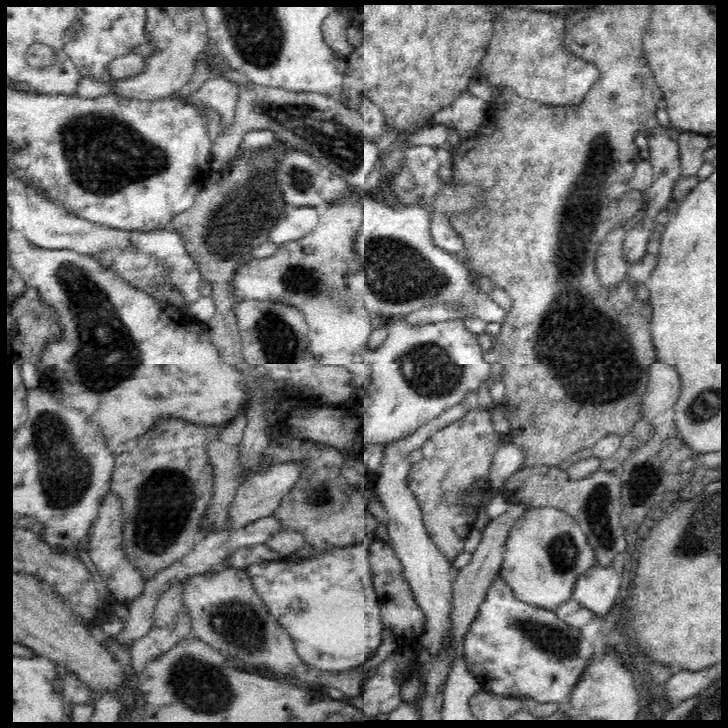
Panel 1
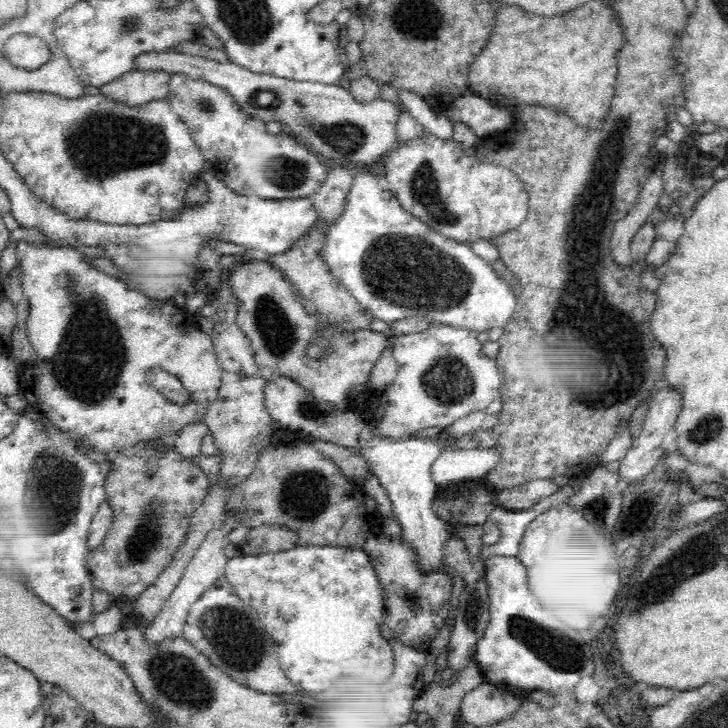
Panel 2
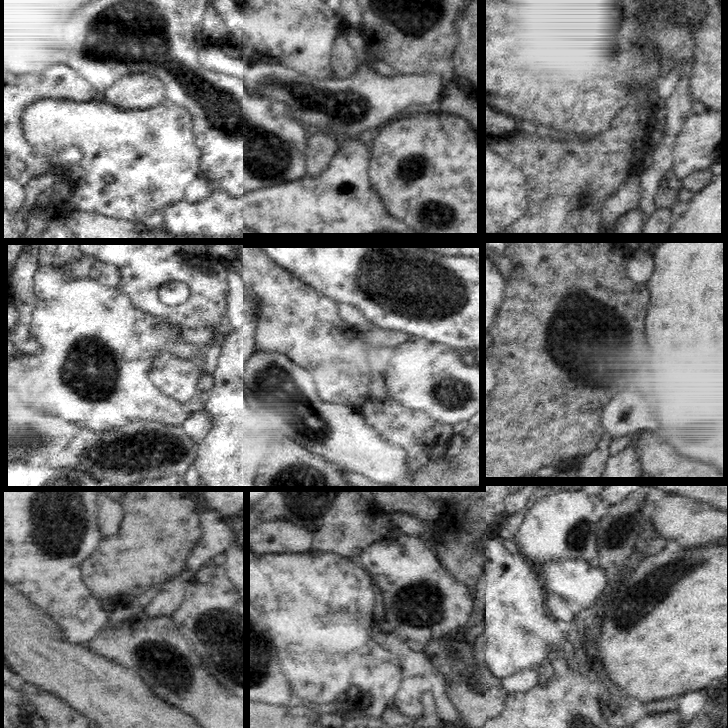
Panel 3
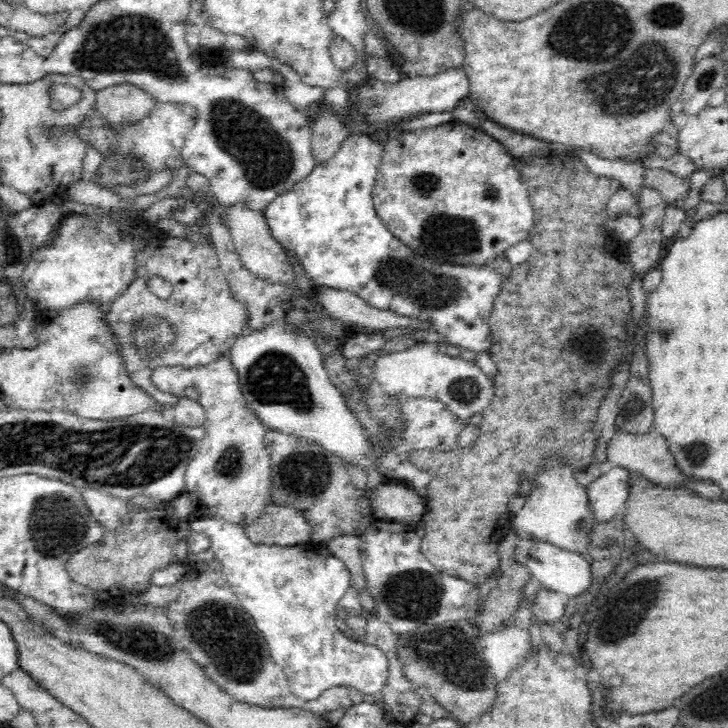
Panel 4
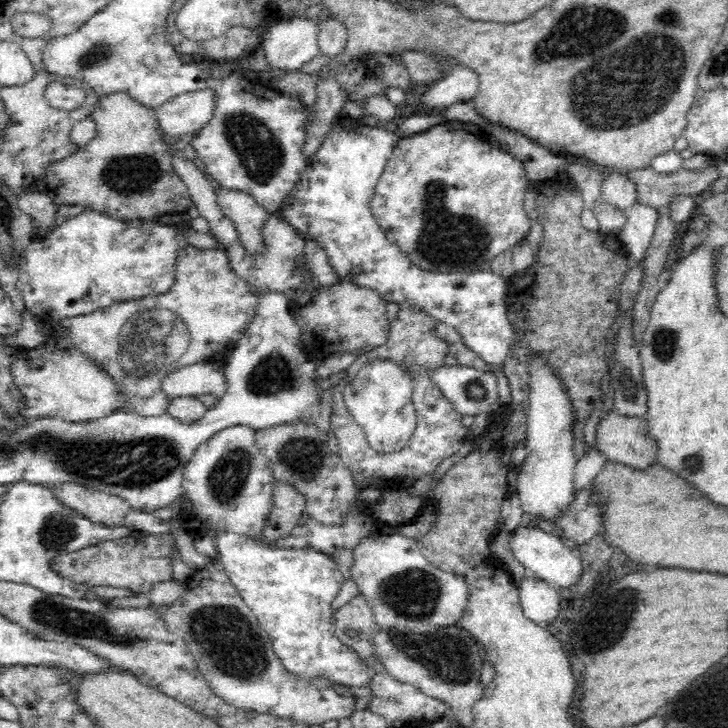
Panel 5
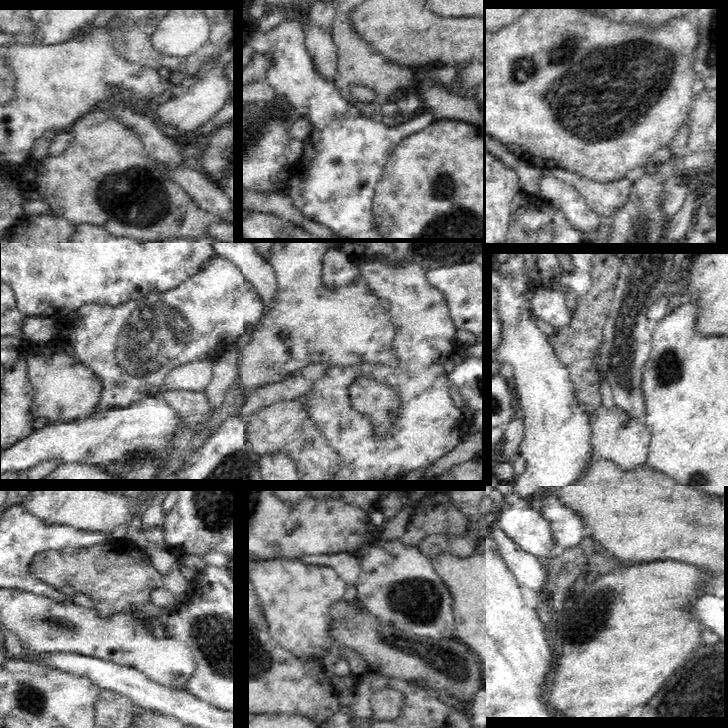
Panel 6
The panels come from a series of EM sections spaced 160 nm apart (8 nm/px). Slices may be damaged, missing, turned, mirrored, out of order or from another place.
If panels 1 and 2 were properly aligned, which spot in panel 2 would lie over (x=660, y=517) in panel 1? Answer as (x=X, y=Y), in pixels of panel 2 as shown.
(x=667, y=525)

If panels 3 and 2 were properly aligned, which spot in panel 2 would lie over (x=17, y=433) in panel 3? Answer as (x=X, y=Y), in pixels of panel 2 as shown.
(x=10, y=431)

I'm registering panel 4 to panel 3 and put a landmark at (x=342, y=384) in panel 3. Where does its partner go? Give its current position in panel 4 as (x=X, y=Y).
(x=349, y=379)

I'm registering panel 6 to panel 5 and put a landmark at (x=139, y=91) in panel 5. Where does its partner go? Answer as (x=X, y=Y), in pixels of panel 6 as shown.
(x=128, y=100)

